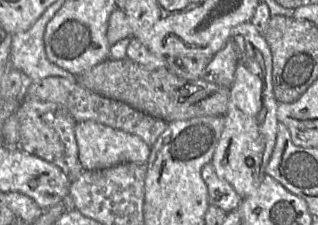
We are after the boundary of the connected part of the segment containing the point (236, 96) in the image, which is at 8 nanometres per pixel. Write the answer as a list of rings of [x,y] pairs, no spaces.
[[[246,22],[232,29],[230,39],[235,45],[238,62],[224,127],[210,162],[216,174],[244,199],[256,191],[266,175],[265,168],[277,139],[279,102],[273,92],[272,54],[264,35]]]

